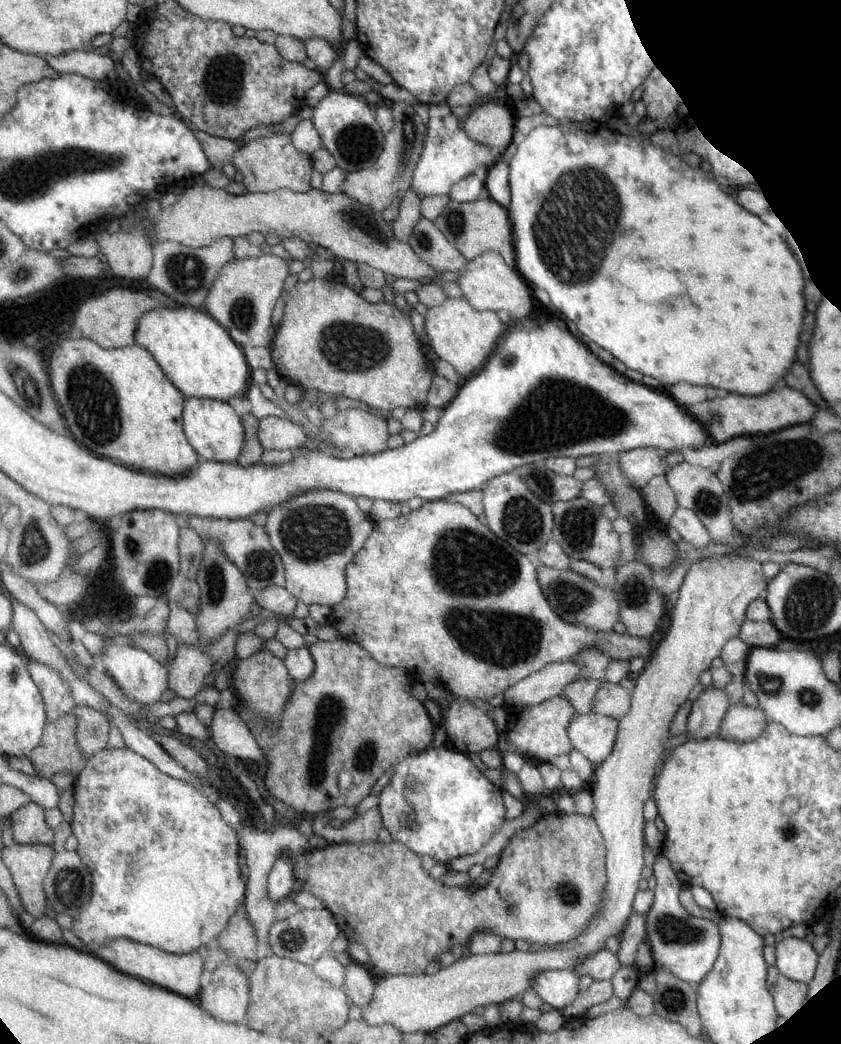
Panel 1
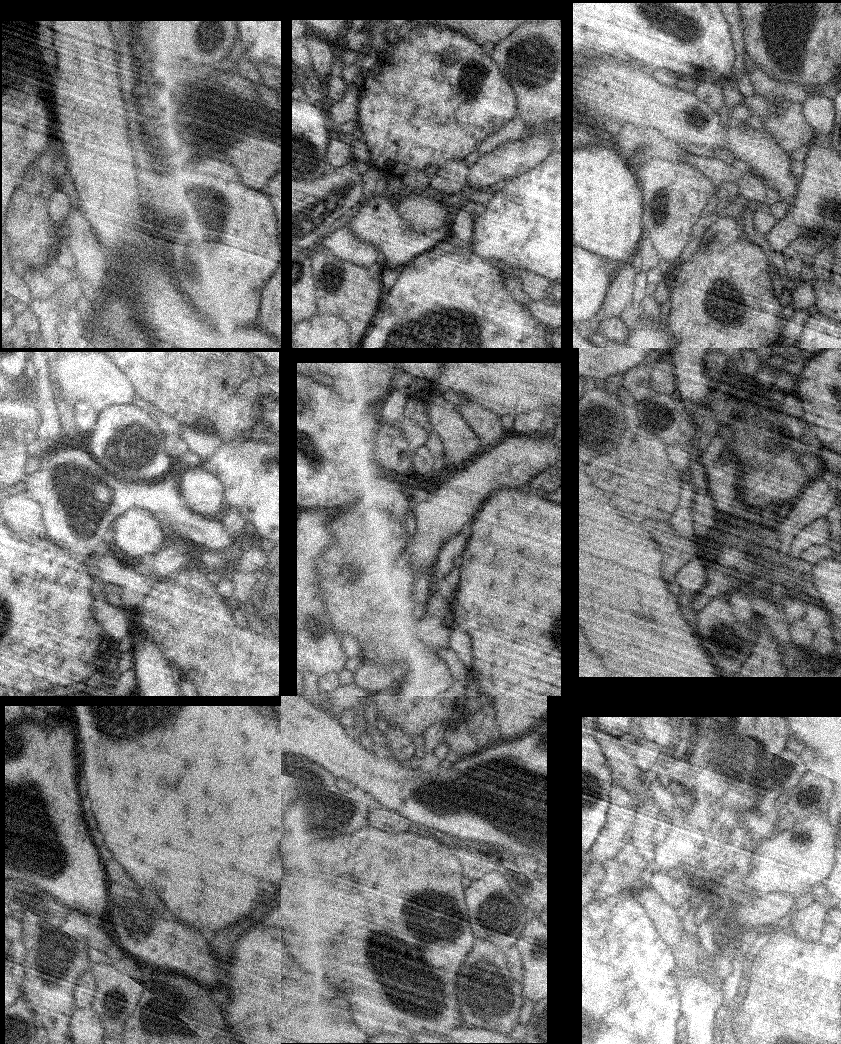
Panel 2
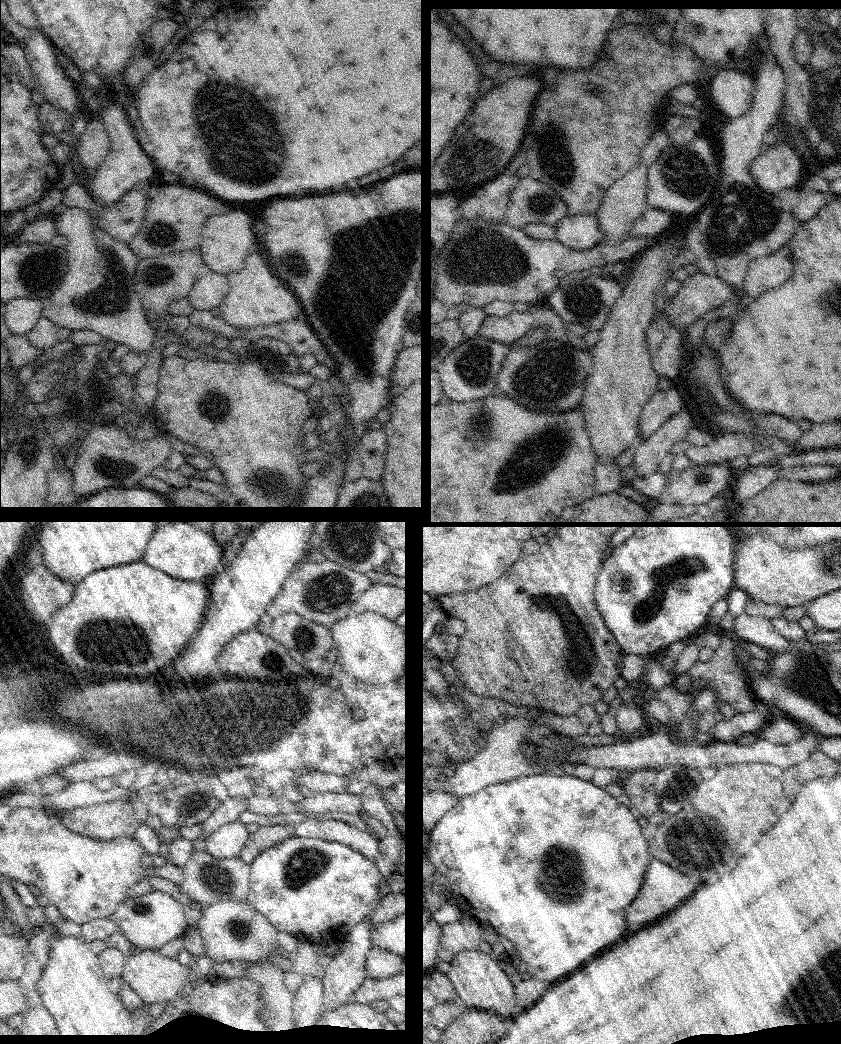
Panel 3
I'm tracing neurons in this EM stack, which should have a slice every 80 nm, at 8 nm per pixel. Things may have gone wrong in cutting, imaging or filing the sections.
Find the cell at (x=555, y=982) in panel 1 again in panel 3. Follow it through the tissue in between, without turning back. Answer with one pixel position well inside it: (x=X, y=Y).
(x=835, y=610)

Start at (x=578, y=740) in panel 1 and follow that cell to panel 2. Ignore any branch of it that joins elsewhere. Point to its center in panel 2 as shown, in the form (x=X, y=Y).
(x=461, y=442)

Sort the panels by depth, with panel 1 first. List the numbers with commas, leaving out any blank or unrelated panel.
1, 2, 3

